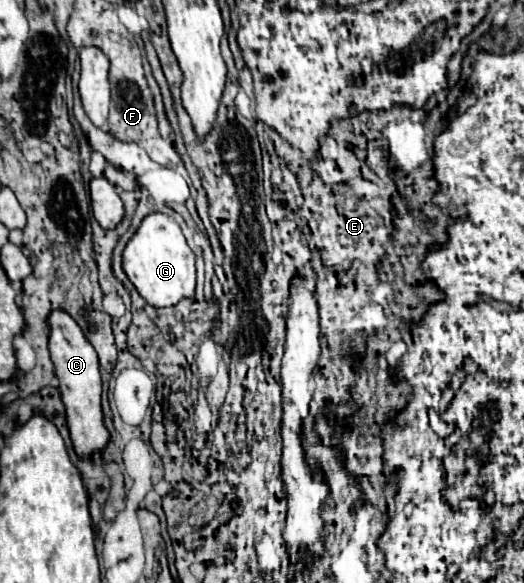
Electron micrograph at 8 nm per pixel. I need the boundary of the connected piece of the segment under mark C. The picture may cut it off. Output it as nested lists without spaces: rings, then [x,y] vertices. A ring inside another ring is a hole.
[[[54,309],[48,315],[48,347],[54,363],[56,377],[60,381],[58,389],[62,395],[62,403],[66,407],[66,421],[70,429],[70,437],[74,443],[74,449],[80,457],[90,457],[94,451],[102,451],[108,443],[108,429],[102,421],[102,407],[100,407],[100,369],[98,369],[98,355],[90,341],[84,337],[80,325],[66,313],[64,309]]]

